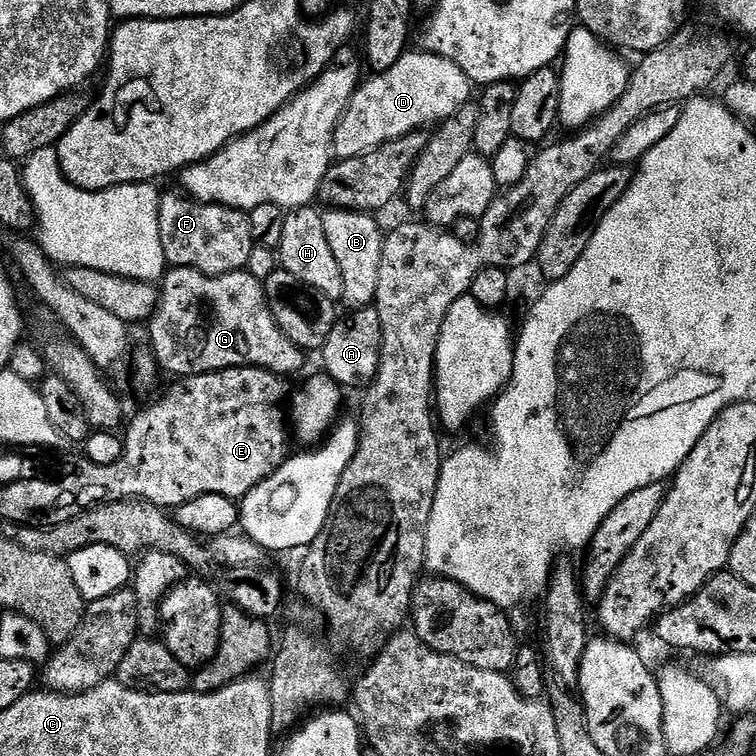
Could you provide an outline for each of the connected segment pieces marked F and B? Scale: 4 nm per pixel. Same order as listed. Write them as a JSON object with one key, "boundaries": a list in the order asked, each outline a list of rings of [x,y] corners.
{"boundaries":[[[[165,191],[160,197],[158,226],[165,261],[172,268],[193,268],[207,276],[225,276],[247,269],[254,247],[247,215],[225,205],[204,204],[177,192]]],[[[333,208],[324,212],[322,227],[326,229],[326,239],[330,242],[330,251],[333,252],[338,267],[342,269],[342,282],[344,283],[343,303],[345,305],[349,304],[349,309],[352,310],[370,308],[376,303],[378,270],[382,270],[382,246],[386,235],[385,229],[380,229],[380,224],[376,219],[375,215],[367,212],[351,212],[345,208]]]]}

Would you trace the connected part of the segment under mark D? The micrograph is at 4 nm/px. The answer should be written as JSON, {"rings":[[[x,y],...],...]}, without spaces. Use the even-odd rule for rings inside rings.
{"rings":[[[408,50],[390,71],[371,78],[360,84],[337,127],[337,161],[358,158],[386,142],[427,129],[427,124],[439,125],[473,99],[474,85],[467,74],[434,52]]]}

